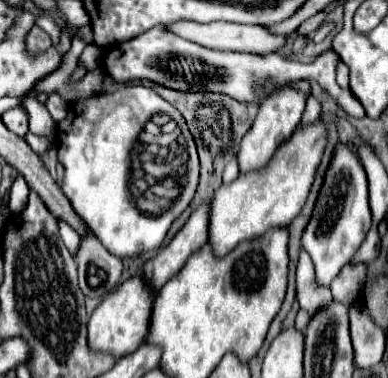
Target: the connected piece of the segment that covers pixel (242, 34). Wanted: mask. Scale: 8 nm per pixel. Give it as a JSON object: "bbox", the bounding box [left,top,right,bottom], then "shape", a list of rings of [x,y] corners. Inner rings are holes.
{"bbox":[166,21,286,55],"shape":[[[176,21],[166,25],[166,31],[184,37],[188,41],[194,41],[202,47],[210,49],[220,49],[220,51],[240,51],[240,53],[256,53],[256,55],[270,55],[276,53],[286,45],[286,37],[278,37],[276,33],[270,33],[266,27],[258,25],[242,25],[242,23],[226,23],[226,21],[216,21],[216,23],[196,23],[196,21]]]}

